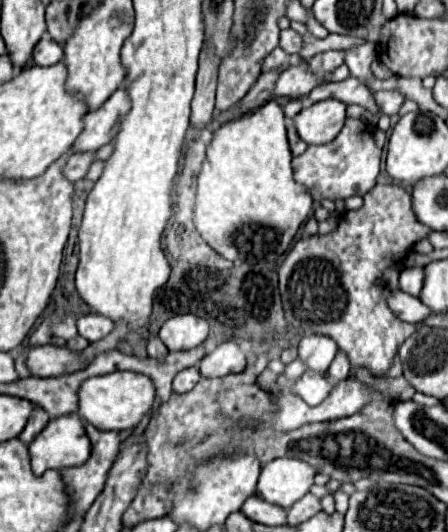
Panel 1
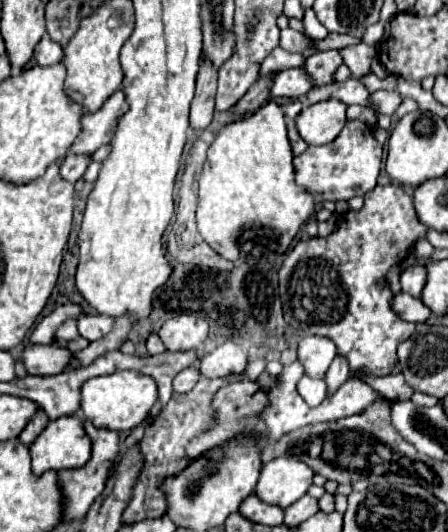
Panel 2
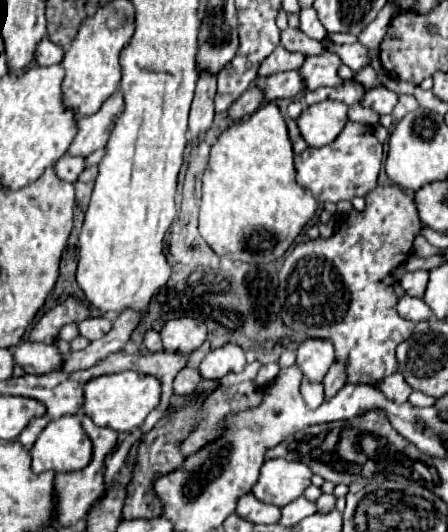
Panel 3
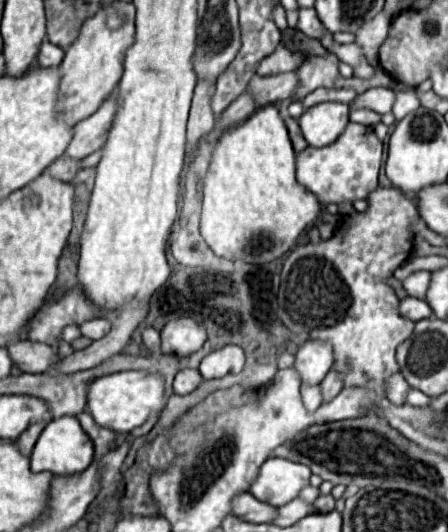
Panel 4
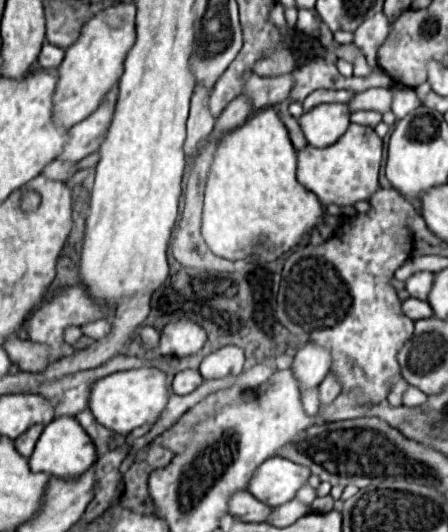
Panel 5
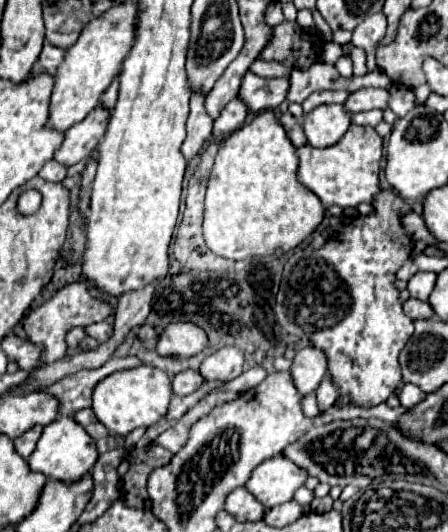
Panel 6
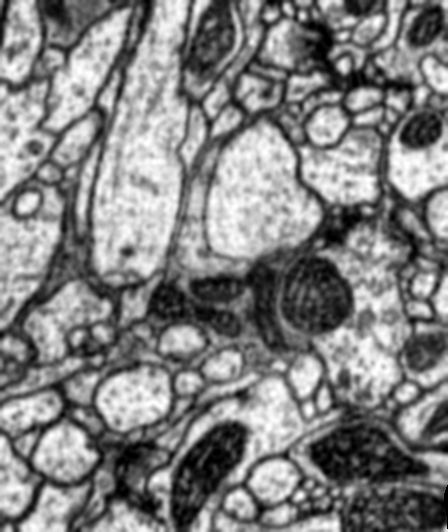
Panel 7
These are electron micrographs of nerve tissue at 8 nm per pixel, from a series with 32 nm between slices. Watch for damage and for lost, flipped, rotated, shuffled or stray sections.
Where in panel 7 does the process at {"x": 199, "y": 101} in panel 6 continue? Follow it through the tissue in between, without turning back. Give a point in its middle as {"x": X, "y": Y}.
{"x": 198, "y": 130}

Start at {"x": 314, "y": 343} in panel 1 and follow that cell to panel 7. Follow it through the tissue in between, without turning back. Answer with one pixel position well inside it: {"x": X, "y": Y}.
{"x": 307, "y": 372}

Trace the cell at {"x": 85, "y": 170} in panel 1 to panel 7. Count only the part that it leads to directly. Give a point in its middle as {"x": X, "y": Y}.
{"x": 51, "y": 173}

